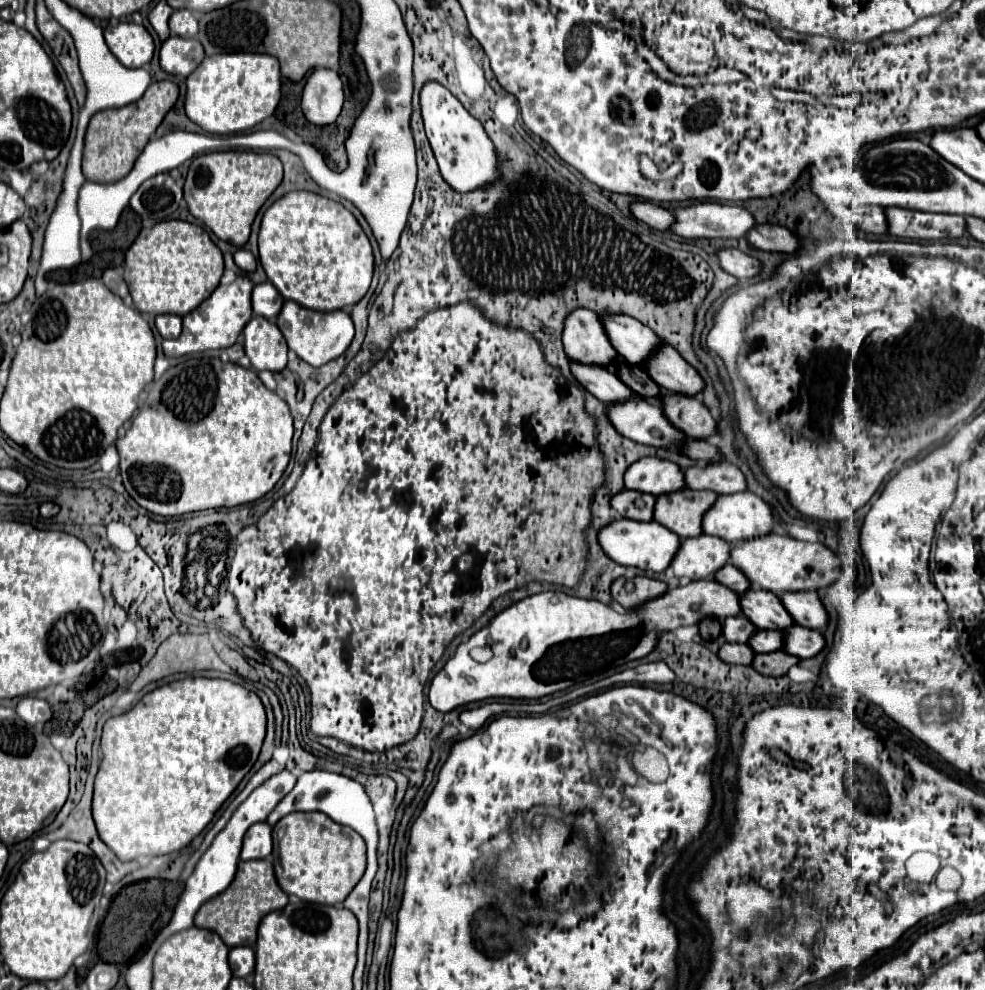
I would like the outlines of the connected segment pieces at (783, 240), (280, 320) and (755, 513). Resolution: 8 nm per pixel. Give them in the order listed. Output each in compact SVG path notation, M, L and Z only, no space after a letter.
M757 225L747 235L749 243L763 251L777 251L777 253L795 253L801 247L801 241L795 233L781 225Z
M285 301L283 309L277 317L277 327L281 329L289 349L295 351L297 357L301 357L305 363L309 363L313 367L321 367L333 359L337 359L351 345L351 339L355 335L353 321L345 311L339 309L339 311L321 313L321 311L305 309L295 301Z
M751 491L733 493L733 495L719 495L715 507L711 507L705 513L703 531L709 535L715 535L715 537L721 537L729 543L741 543L747 539L755 539L755 537L763 537L763 535L773 533L773 515L771 515L769 505Z

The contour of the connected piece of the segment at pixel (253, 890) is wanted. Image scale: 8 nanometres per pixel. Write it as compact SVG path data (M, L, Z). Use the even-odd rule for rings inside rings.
M263 859L263 861L241 861L237 875L233 883L227 887L225 893L209 899L195 915L195 925L203 929L215 931L227 947L237 947L237 945L249 945L255 947L257 939L257 925L259 921L277 909L283 909L287 905L287 893L281 891L277 885L273 865Z

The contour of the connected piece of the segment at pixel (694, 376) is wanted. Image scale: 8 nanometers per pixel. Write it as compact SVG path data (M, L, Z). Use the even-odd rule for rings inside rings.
M671 345L661 347L661 351L647 361L645 371L659 387L667 389L667 393L695 397L705 389L703 377Z

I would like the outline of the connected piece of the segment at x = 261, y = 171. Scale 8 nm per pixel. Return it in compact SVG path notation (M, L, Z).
M219 151L205 153L191 161L185 179L185 201L195 219L205 223L219 239L237 247L245 245L253 219L283 179L281 161L271 153Z

